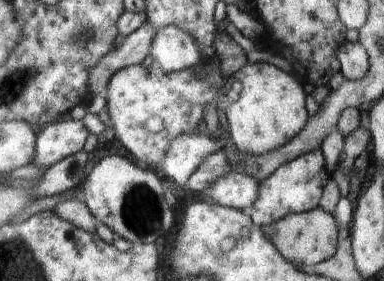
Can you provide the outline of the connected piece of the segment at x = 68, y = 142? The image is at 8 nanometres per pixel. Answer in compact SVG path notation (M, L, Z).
M67 117L40 128L36 133L31 163L47 170L63 158L82 150L89 134L83 120Z

